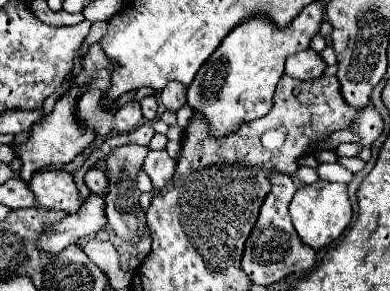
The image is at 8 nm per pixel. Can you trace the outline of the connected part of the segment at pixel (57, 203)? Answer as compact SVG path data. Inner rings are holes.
M40 170L28 180L28 188L42 208L66 210L74 214L80 208L72 174L66 170Z

